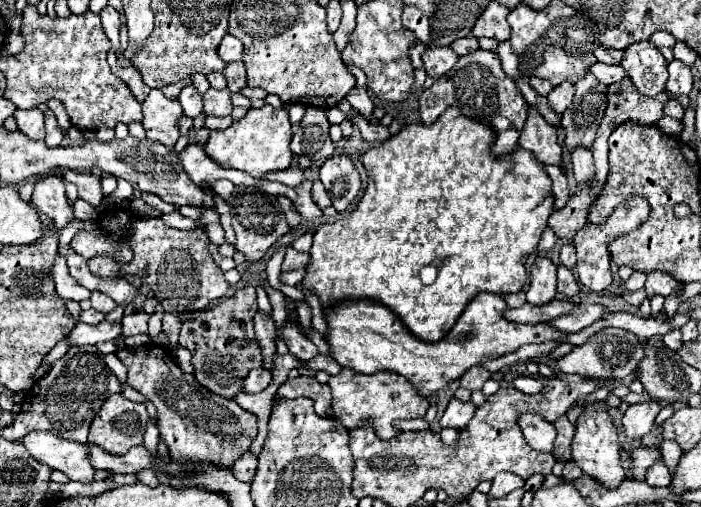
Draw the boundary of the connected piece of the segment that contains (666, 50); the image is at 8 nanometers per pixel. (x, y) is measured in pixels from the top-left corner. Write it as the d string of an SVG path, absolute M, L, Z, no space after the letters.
M655 32L651 36L651 42L659 48L659 52L665 56L667 62L673 60L673 46L675 46L675 36L669 36L669 32Z

